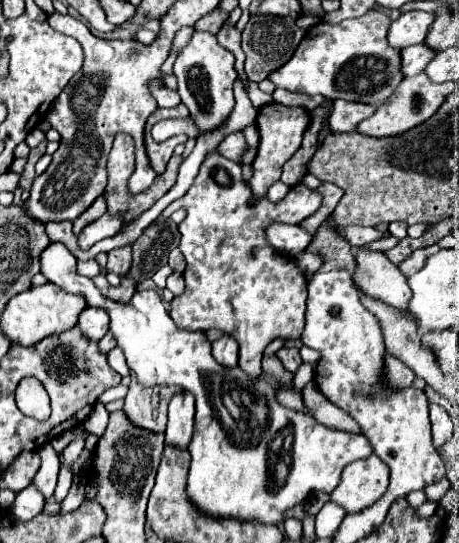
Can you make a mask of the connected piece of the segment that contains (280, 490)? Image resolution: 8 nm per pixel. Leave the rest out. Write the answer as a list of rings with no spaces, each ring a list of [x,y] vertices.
[[[51,244],[41,252],[41,274],[63,288],[65,292],[83,294],[89,306],[103,306],[111,316],[111,332],[117,338],[117,346],[123,348],[129,368],[137,374],[143,386],[155,384],[179,384],[183,390],[195,394],[197,414],[195,414],[195,434],[189,444],[191,468],[187,478],[189,500],[209,516],[215,518],[237,518],[237,520],[261,520],[267,524],[277,524],[283,520],[283,512],[301,504],[311,492],[331,494],[341,480],[341,470],[359,458],[369,458],[373,448],[369,440],[361,434],[349,434],[343,430],[333,430],[319,424],[301,412],[285,408],[275,398],[275,388],[261,376],[249,378],[239,368],[221,366],[211,354],[211,342],[201,332],[189,332],[175,328],[171,316],[165,312],[163,300],[155,290],[137,290],[129,304],[113,302],[105,298],[93,280],[83,278],[75,272],[75,256],[65,244]]]

